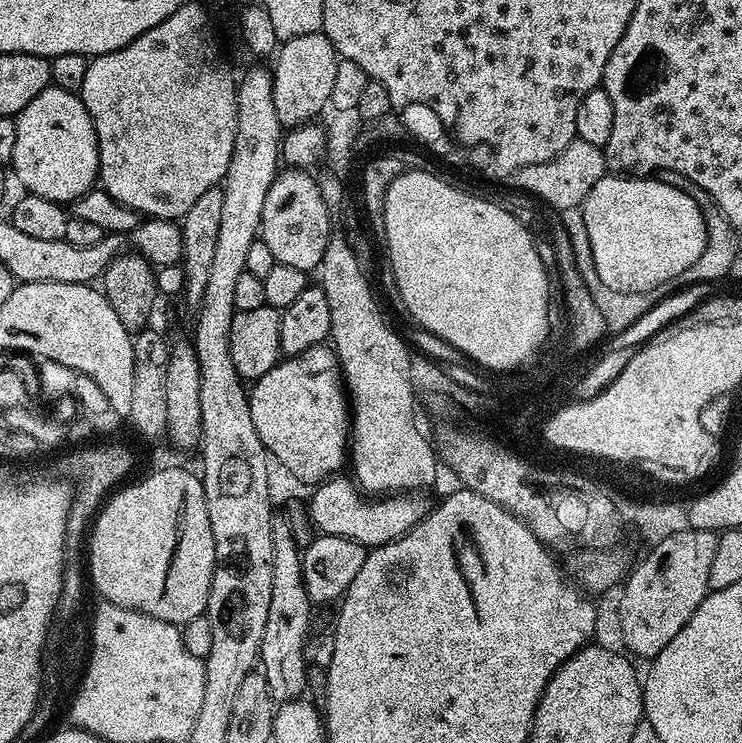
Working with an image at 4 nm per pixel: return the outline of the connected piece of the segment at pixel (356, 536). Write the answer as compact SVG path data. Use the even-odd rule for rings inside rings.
M337 474L313 487L312 501L306 504L306 516L317 529L317 533L326 536L341 536L342 538L350 538L354 542L363 544L365 548L371 550L389 544L407 534L411 528L416 527L430 511L430 504L423 500L420 494L384 494L379 498L369 498L351 479L345 478L343 475Z

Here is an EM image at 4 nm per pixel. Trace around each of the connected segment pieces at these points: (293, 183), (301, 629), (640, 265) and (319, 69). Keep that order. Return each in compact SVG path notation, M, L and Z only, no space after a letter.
M284 171L277 175L276 181L266 194L266 202L262 202L259 239L266 242L276 263L311 273L319 269L322 254L326 254L326 246L334 235L332 220L328 217L330 206L322 198L317 177L312 177L311 171Z
M285 526L273 535L274 554L272 555L272 581L270 582L270 614L266 614L266 630L262 634L259 663L273 697L277 701L294 700L305 695L304 687L308 684L308 676L304 673L304 643L308 640L308 627L312 624L312 599L306 594L304 585L304 561L301 545L296 545L293 529Z
M605 174L590 190L590 194L584 199L582 205L584 217L586 218L586 234L590 234L590 250L594 252L594 270L598 270L598 278L610 290L618 290L626 294L638 294L639 292L649 292L658 286L668 284L678 278L683 271L689 270L698 258L702 257L703 247L706 246L707 232L706 224L703 222L702 213L694 199L687 194L682 194L681 190L676 190L672 186L664 185L655 178L644 178L648 180L628 180L624 174Z
M318 31L314 34L298 34L298 38L290 38L279 45L278 51L274 56L274 61L275 60L276 64L273 63L271 65L272 85L274 86L274 110L278 113L278 122L280 123L281 129L291 130L293 128L300 127L301 124L315 121L317 119L316 115L318 115L323 108L327 109L330 105L330 89L334 87L334 74L338 70L338 57L336 55L336 51L334 50L334 46L330 42L330 38L325 36L323 31Z

